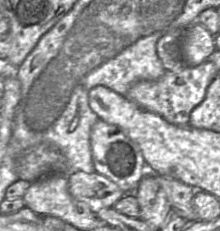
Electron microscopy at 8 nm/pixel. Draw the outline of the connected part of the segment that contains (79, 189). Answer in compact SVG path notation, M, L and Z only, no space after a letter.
M76 171L68 173L67 178L70 194L77 201L86 203L94 213L103 208L113 207L127 194L116 183L96 171Z

